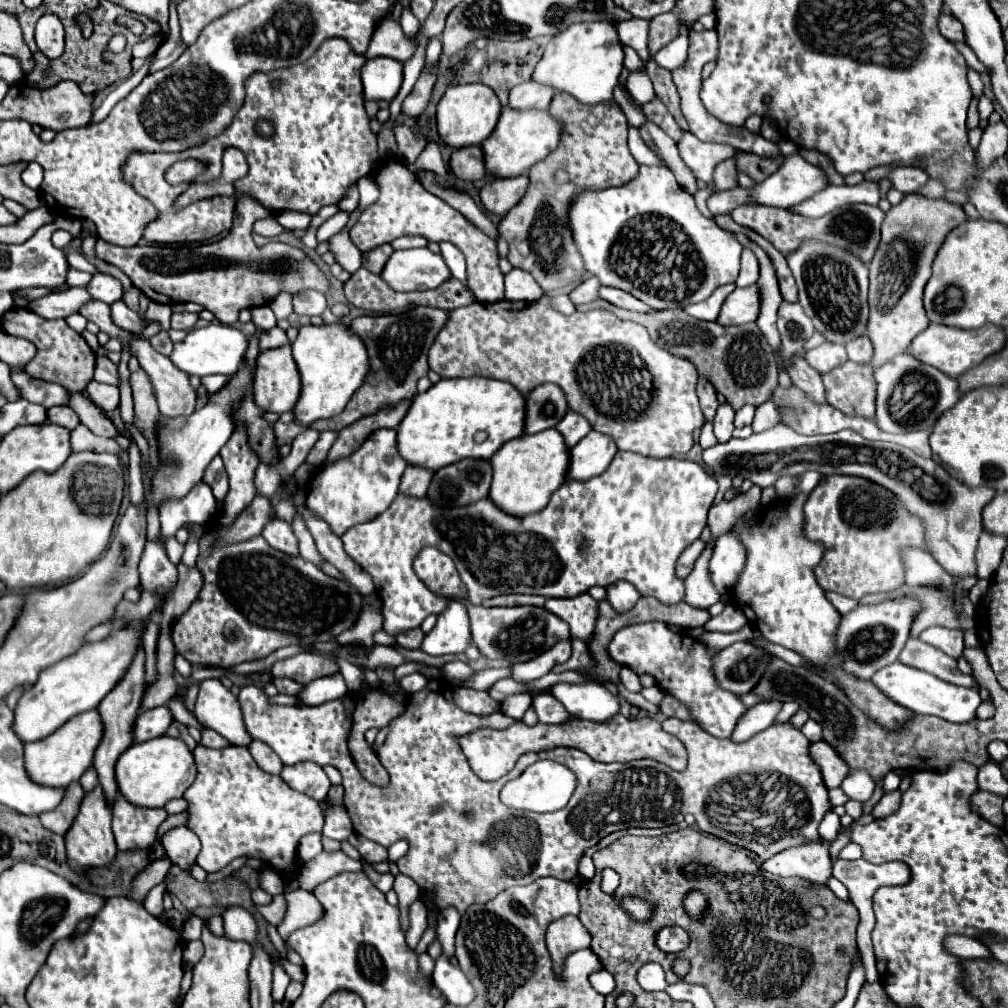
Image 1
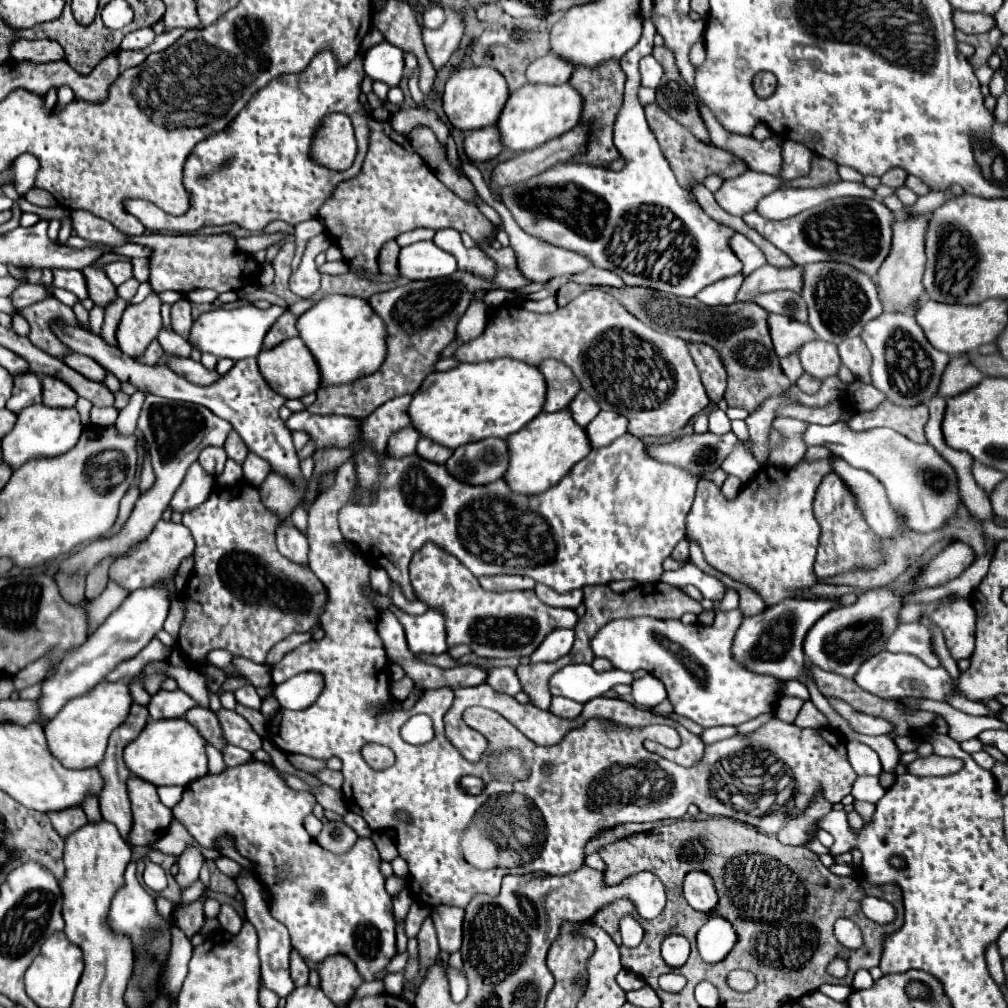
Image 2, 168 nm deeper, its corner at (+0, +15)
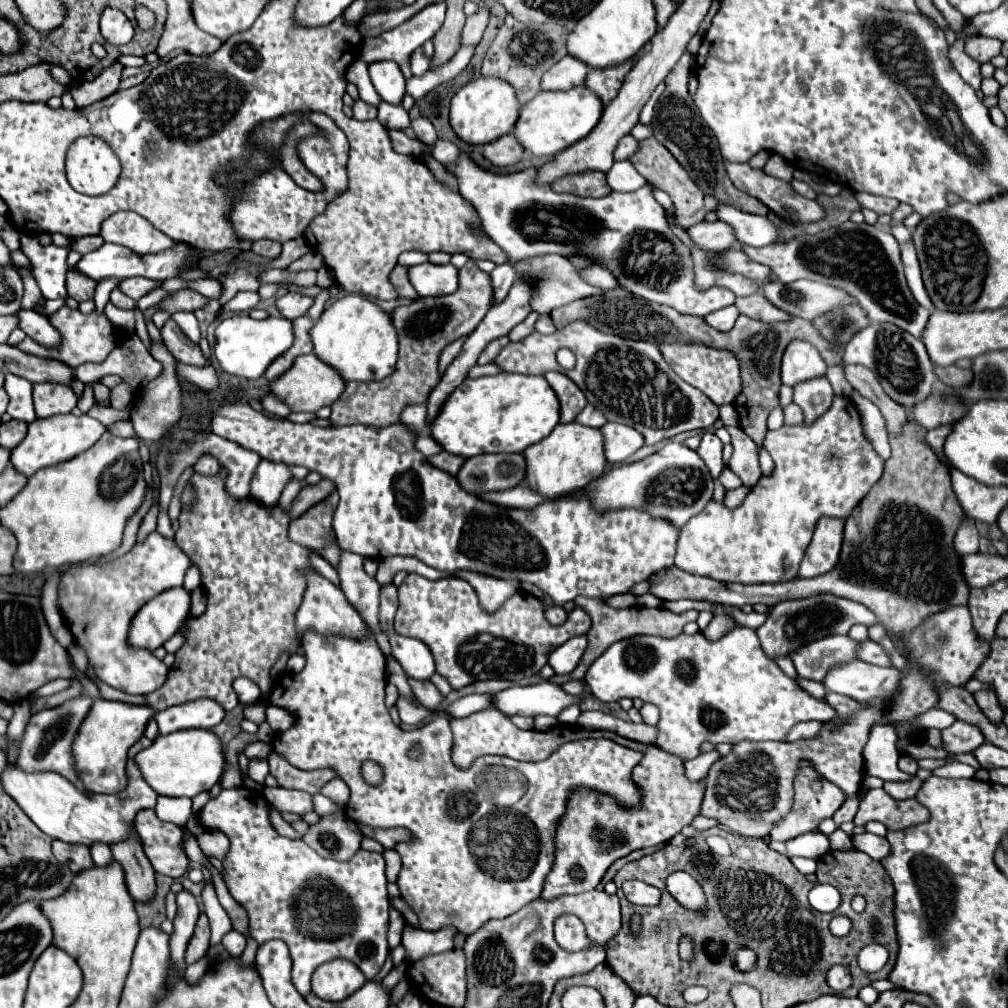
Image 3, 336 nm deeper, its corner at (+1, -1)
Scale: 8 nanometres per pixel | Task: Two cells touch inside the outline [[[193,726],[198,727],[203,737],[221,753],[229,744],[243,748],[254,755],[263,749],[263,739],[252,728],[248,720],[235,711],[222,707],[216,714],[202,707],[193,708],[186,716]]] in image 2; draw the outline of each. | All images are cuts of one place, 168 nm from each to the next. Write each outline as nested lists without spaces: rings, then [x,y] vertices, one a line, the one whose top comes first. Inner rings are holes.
[[[196,707],[193,708],[193,711],[188,711],[185,717],[191,721],[193,726],[198,727],[205,740],[216,748],[216,750],[221,753],[224,752],[224,748],[228,746],[229,742],[224,739],[220,721],[212,710]]]
[[[222,707],[216,713],[221,724],[224,739],[229,744],[243,748],[254,755],[258,750],[263,749],[263,739],[252,728],[248,720],[235,711],[226,710]]]

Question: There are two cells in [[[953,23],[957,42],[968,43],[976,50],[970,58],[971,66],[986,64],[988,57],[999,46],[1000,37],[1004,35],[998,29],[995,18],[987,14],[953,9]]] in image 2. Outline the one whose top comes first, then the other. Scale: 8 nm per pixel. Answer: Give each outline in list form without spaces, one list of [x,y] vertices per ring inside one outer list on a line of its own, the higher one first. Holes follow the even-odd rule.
[[[953,9],[953,23],[957,31],[967,35],[990,33],[990,30],[997,27],[996,20],[992,16],[955,9]]]
[[[998,27],[990,30],[990,33],[981,35],[967,35],[962,31],[955,31],[955,38],[958,41],[968,43],[974,46],[976,53],[970,58],[972,67],[977,67],[987,63],[988,57],[994,53],[995,49],[999,46],[998,41],[1002,37],[1002,33]]]

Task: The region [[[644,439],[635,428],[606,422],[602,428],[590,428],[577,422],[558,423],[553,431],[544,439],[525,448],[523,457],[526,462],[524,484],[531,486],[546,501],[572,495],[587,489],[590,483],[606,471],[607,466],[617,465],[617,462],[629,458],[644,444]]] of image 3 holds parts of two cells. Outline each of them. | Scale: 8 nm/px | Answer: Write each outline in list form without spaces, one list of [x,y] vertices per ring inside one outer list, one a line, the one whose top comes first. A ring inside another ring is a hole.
[[[574,421],[558,423],[544,439],[525,448],[523,457],[527,467],[524,484],[531,486],[546,501],[587,489],[607,469],[603,443],[603,436],[598,428],[583,426]]]
[[[608,421],[600,428],[600,431],[603,436],[607,466],[623,462],[644,445],[644,439],[640,432],[637,432],[635,428],[625,426],[625,424]]]

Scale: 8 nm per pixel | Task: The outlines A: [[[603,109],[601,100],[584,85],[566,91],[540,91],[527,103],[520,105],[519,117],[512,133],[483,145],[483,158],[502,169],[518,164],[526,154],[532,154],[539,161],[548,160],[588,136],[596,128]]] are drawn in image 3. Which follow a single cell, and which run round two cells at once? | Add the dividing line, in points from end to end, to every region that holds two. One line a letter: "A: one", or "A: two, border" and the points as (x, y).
A: two, border (512, 132), (518, 143), (525, 154)

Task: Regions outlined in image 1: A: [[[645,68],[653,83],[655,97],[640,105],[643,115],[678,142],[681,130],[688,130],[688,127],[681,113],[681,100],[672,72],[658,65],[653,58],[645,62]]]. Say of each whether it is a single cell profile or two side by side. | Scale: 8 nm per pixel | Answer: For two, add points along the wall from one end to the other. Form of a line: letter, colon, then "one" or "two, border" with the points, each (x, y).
A: two, border (655, 95), (664, 103), (681, 129)

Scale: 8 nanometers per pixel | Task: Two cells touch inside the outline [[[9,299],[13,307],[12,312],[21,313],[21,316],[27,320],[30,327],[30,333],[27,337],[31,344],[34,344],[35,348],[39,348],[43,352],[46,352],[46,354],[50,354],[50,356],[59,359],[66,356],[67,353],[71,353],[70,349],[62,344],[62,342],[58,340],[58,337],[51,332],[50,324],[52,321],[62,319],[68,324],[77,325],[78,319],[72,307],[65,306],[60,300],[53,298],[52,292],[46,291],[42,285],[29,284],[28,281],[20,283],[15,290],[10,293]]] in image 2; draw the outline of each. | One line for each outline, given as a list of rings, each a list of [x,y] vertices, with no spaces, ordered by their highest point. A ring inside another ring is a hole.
[[[28,281],[22,282],[10,293],[12,312],[21,313],[23,308],[32,306],[40,300],[49,299],[51,296],[52,292],[46,291],[42,285],[29,284]]]
[[[51,296],[23,308],[21,316],[28,322],[30,333],[27,337],[35,348],[59,359],[71,353],[70,349],[51,332],[50,324],[52,321],[62,319],[68,324],[77,325],[78,319],[72,307],[65,306],[60,300]]]

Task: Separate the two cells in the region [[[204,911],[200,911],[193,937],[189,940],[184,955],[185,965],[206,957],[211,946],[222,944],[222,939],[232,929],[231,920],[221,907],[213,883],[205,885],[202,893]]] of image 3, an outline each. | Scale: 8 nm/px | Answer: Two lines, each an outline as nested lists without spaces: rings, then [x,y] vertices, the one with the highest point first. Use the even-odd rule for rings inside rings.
[[[213,883],[205,885],[202,902],[204,903],[204,912],[207,915],[210,928],[210,946],[222,944],[223,936],[231,931],[232,925],[225,909],[218,902]]]
[[[200,911],[193,937],[189,940],[184,955],[185,965],[191,965],[197,962],[201,957],[206,957],[210,949],[210,928],[207,915]]]

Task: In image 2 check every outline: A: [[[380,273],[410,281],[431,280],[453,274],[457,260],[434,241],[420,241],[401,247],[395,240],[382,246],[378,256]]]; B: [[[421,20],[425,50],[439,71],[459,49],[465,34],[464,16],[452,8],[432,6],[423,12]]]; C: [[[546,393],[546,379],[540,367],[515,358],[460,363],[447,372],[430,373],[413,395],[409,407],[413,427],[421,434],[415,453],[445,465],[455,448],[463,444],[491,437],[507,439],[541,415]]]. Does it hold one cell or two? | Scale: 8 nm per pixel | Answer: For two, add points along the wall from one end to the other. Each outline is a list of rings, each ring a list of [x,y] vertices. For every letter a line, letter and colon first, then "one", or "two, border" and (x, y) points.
A: two, border (401, 247), (397, 259), (397, 268), (400, 276)
B: two, border (443, 8), (444, 21), (438, 27), (423, 27)
C: two, border (421, 437), (428, 437), (453, 450)

